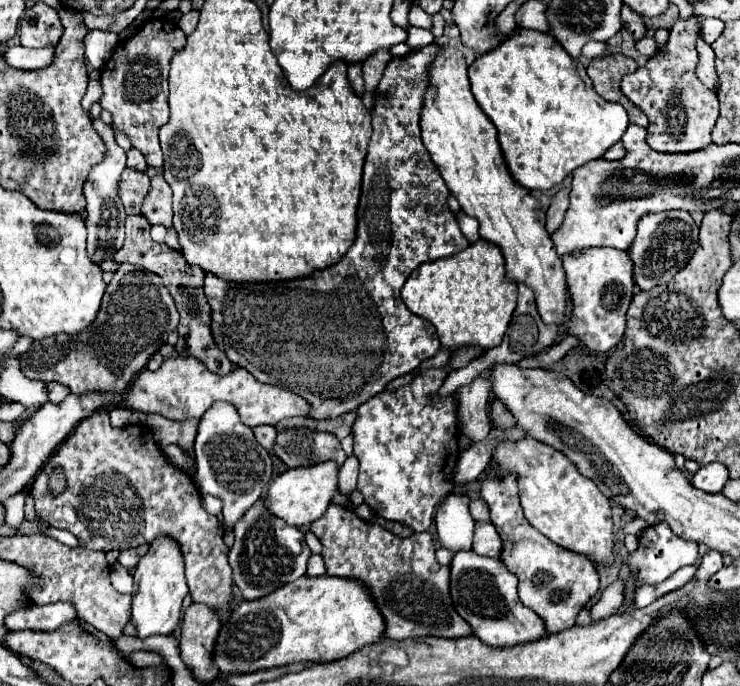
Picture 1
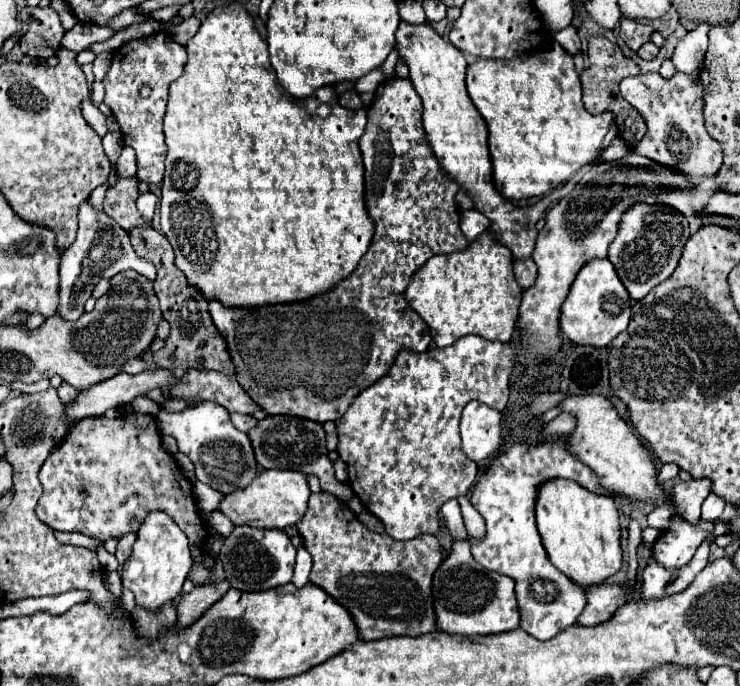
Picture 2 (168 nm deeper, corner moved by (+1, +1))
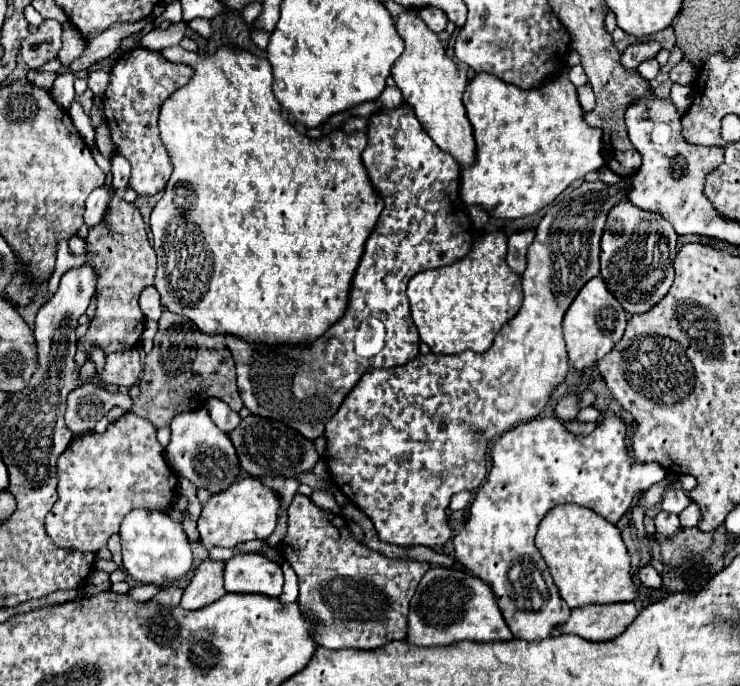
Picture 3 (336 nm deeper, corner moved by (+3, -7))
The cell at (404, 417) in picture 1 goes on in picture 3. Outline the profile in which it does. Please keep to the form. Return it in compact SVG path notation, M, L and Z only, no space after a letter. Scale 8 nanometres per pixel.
M583 181L577 189L573 189L569 195L565 195L563 199L555 201L551 205L551 209L545 213L545 217L541 219L541 223L537 225L537 235L527 251L527 269L521 275L521 283L523 283L523 305L519 309L519 313L501 327L501 331L495 335L495 341L491 345L489 351L477 355L473 351L465 351L459 355L435 355L435 353L427 353L427 355L419 355L413 361L401 365L401 367L393 367L393 369L377 369L371 373L365 373L357 385L349 391L349 395L343 399L339 411L333 415L333 419L329 419L327 427L325 427L325 439L327 439L327 449L325 449L325 465L327 471L331 475L331 481L337 485L337 489L357 507L361 509L375 525L375 531L379 535L381 541L385 543L393 543L399 547L413 547L413 545L425 545L425 547L441 547L449 537L451 537L451 527L447 523L447 507L449 507L449 499L451 495L459 493L459 491L477 491L485 477L487 477L487 453L489 453L489 441L499 437L501 433L513 429L519 423L531 421L535 419L543 407L547 405L549 397L553 395L553 391L565 381L565 375L569 371L569 363L567 363L567 351L565 351L565 341L563 341L563 331L561 331L561 323L563 317L569 309L569 305L573 303L573 299L577 297L577 293L581 291L581 287L599 275L599 241L603 235L603 227L605 227L605 219L607 213L611 211L611 207L617 203L617 199L621 199L619 189L617 187L609 187L601 181L595 183L587 183Z

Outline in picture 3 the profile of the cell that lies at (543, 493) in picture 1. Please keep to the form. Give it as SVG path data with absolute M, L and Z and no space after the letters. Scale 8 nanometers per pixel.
M579 505L555 507L539 523L535 543L549 565L561 599L571 609L637 601L639 593L631 577L631 561L621 539L621 531L603 517L595 515L595 511Z

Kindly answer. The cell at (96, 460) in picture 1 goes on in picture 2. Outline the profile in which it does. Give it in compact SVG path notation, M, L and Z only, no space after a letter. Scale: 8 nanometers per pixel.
M127 413L119 415L117 419L101 415L101 417L87 417L75 423L75 427L67 431L63 441L49 453L47 461L39 471L39 481L43 485L43 495L37 503L35 513L45 525L57 531L77 531L97 541L107 541L111 537L119 539L127 533L137 533L141 523L151 511L167 513L183 529L183 533L191 543L193 567L189 571L189 579L195 583L195 587L211 583L213 567L207 567L203 563L205 545L209 541L209 525L195 505L193 485L181 475L175 457L167 453L161 445L161 433L155 417L141 413Z

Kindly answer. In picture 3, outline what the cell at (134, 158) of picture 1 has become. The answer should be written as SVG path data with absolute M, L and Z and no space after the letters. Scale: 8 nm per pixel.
M115 155L111 159L111 173L113 173L113 187L125 189L129 183L129 163L121 159L121 155Z

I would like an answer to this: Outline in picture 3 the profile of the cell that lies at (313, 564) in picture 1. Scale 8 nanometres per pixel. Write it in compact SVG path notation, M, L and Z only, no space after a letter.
M283 563L281 565L283 569L283 577L285 577L285 585L283 585L283 593L279 595L279 601L281 603L293 603L297 601L297 575L291 571L289 563Z

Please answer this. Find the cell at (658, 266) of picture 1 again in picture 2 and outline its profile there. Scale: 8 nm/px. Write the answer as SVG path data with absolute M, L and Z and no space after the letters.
M637 203L631 207L631 211L627 211L627 215L623 215L619 235L609 247L609 259L615 265L617 275L627 287L631 299L643 299L653 287L671 277L681 261L681 253L689 237L689 221L685 215L667 205Z

